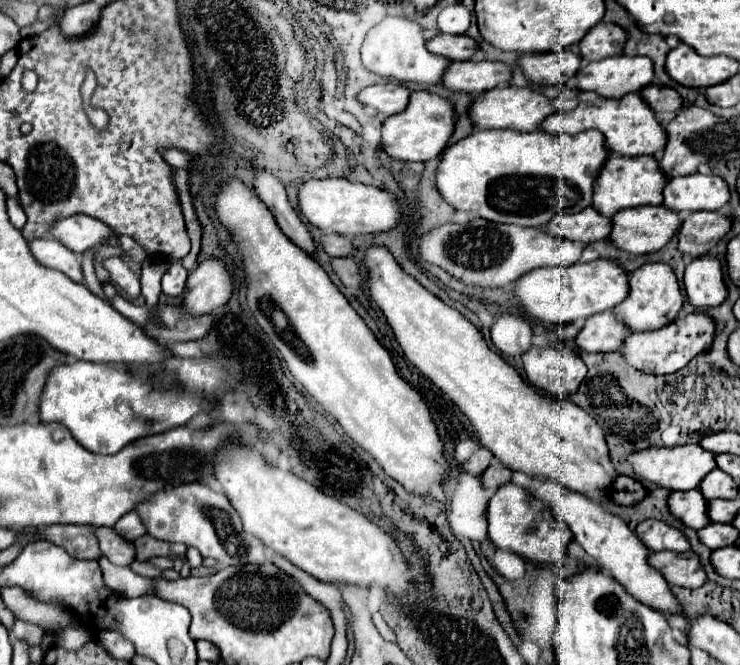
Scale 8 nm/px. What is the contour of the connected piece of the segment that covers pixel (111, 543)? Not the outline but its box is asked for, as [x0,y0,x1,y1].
[95,527,134,566]

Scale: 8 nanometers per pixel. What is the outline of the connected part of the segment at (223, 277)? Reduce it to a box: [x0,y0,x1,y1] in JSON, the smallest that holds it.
[182,260,232,316]

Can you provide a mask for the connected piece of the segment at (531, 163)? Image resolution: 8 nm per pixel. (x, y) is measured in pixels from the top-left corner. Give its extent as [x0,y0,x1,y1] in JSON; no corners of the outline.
[436,130,606,226]

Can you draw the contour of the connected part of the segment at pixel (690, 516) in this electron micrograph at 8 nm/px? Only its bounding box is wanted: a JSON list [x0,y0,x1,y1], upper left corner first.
[668,488,708,530]

